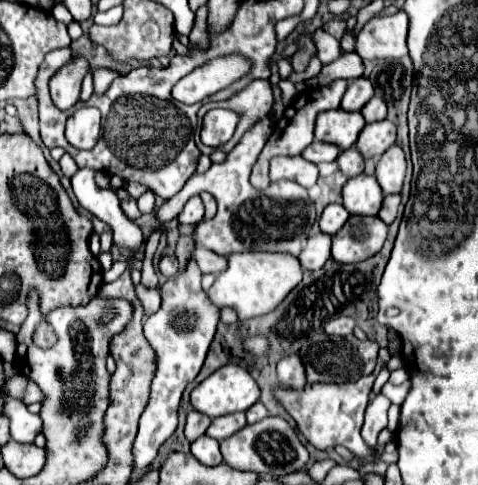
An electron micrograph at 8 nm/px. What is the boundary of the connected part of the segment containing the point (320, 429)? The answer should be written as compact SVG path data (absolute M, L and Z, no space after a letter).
M375 375L363 376L357 383L315 383L305 385L303 391L287 391L283 387L275 387L275 395L281 401L281 405L287 409L287 413L295 419L299 425L299 431L305 435L305 439L315 449L333 449L337 445L347 447L355 457L369 457L375 453L373 447L369 447L361 437L361 425L363 425L363 413L369 401L369 393L373 388Z

